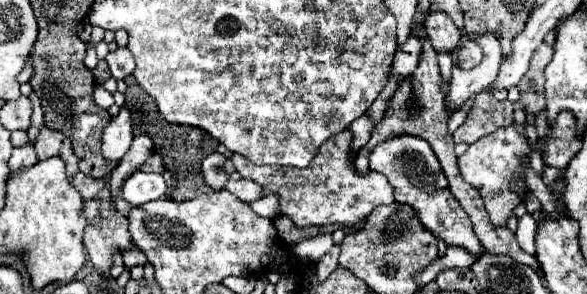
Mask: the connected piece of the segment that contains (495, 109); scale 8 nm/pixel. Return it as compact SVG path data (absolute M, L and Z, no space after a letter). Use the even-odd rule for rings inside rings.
M481 92L475 98L475 104L473 104L465 124L453 132L453 140L455 140L455 144L459 144L459 142L473 144L479 138L495 132L497 128L511 126L511 124L513 124L513 104L509 100L499 102L491 94Z

